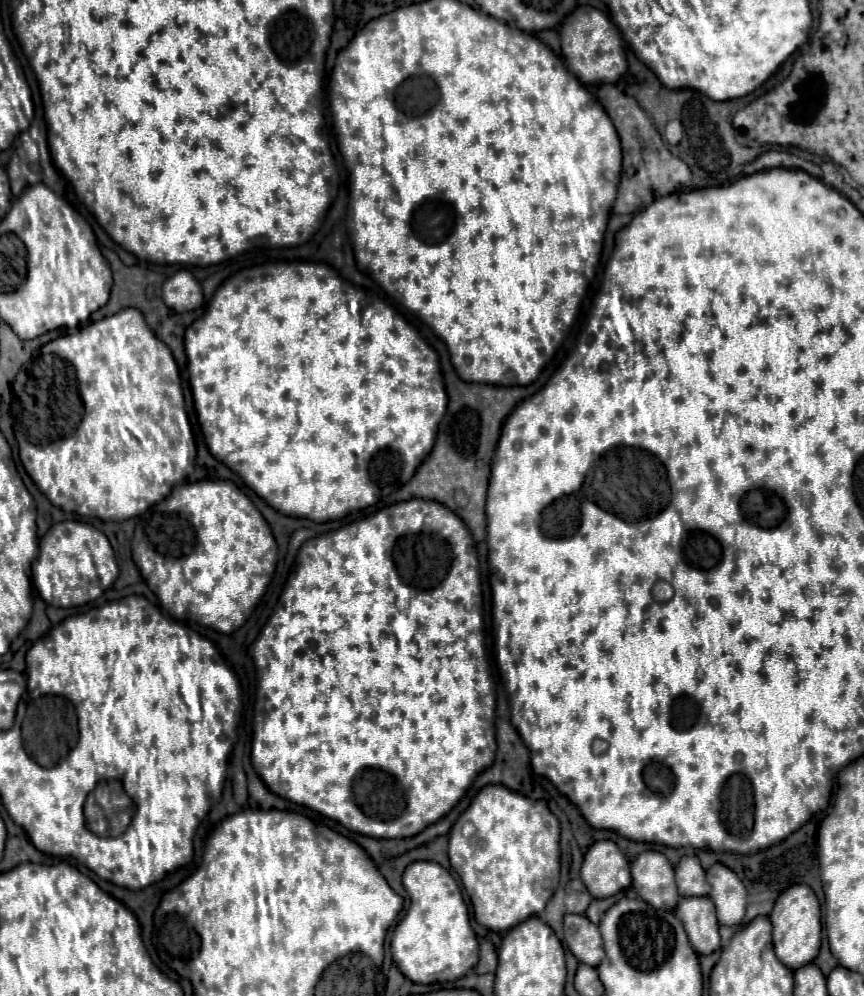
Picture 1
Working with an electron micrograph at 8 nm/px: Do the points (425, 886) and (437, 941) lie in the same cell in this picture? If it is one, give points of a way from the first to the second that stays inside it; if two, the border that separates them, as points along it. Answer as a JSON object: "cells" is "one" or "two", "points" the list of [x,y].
{"cells":"one","points":[[442,894],[440,905]]}

